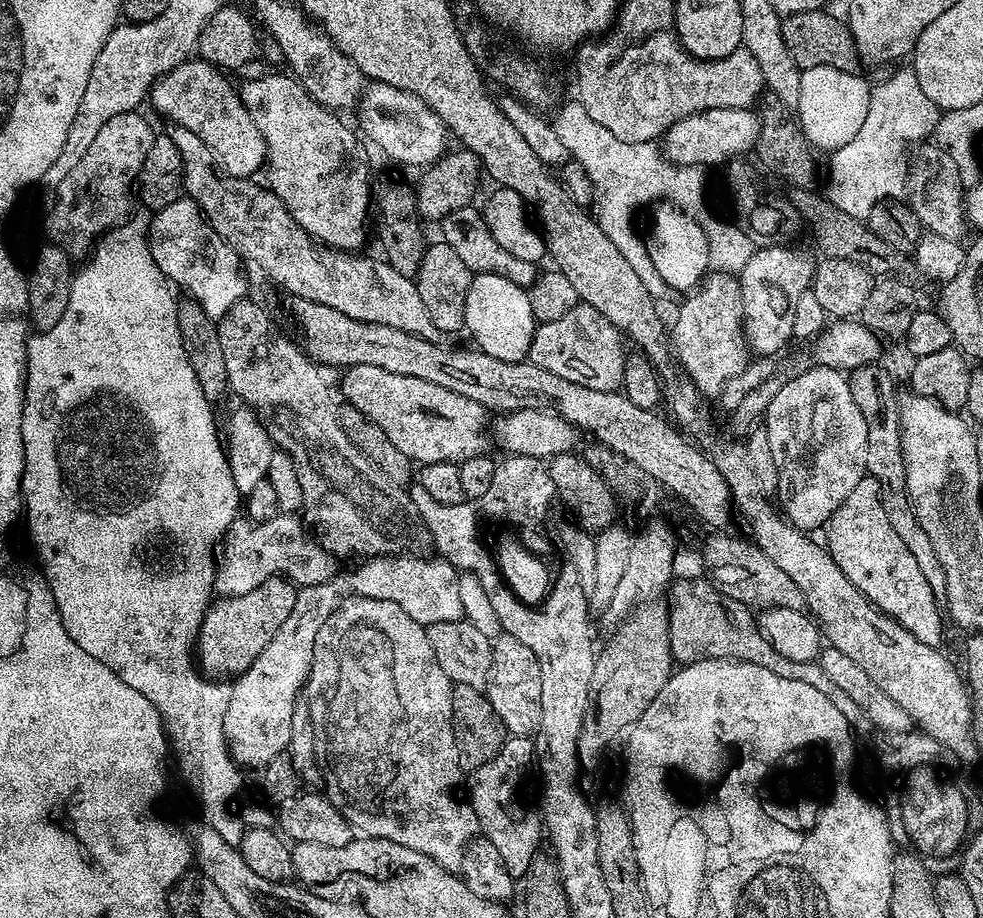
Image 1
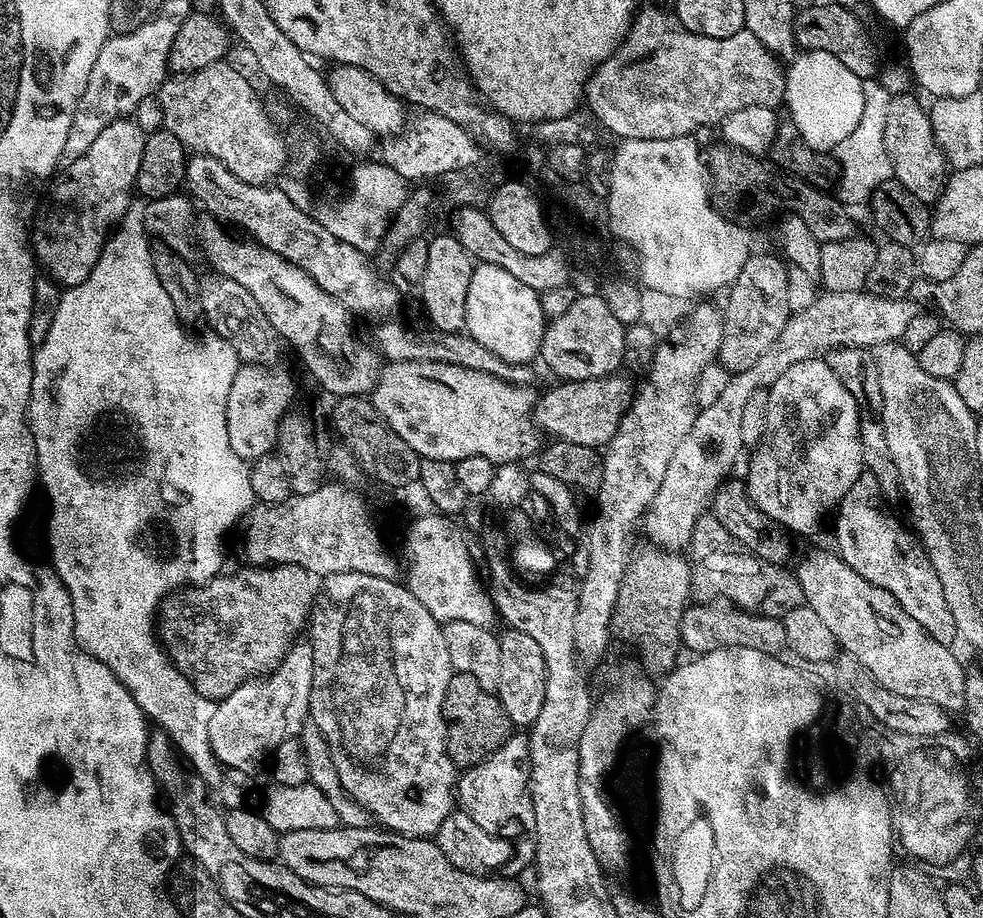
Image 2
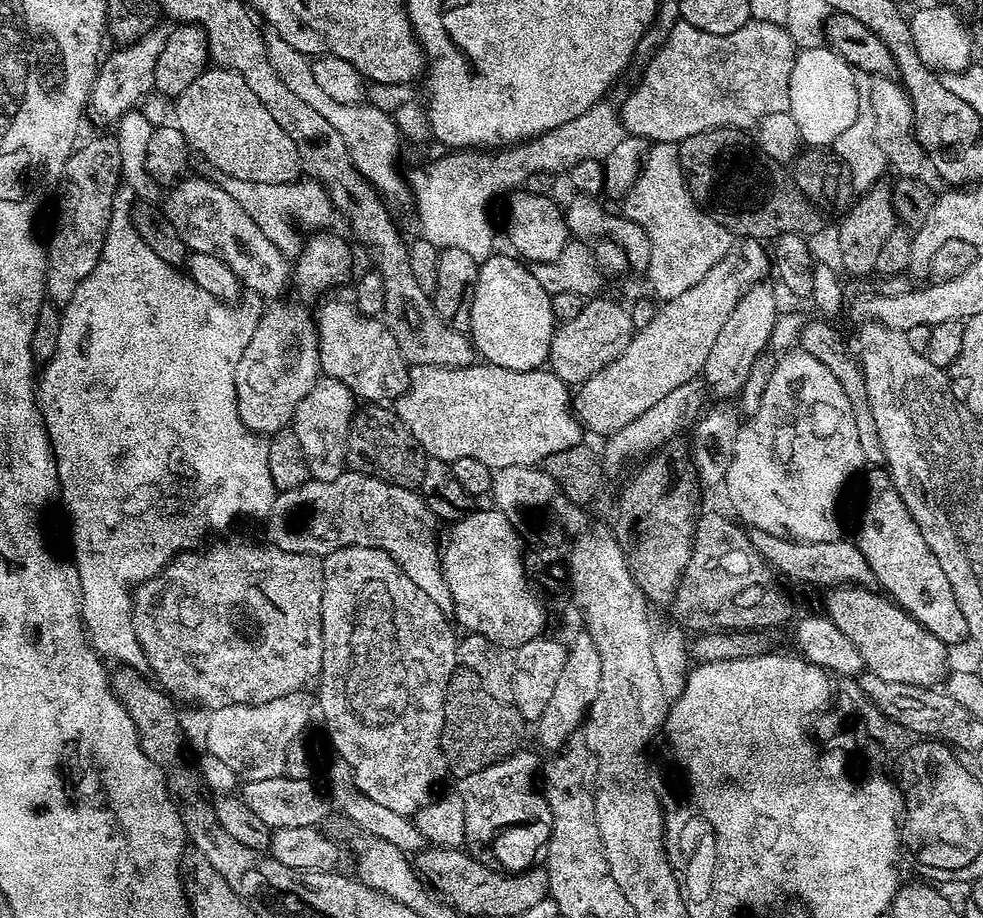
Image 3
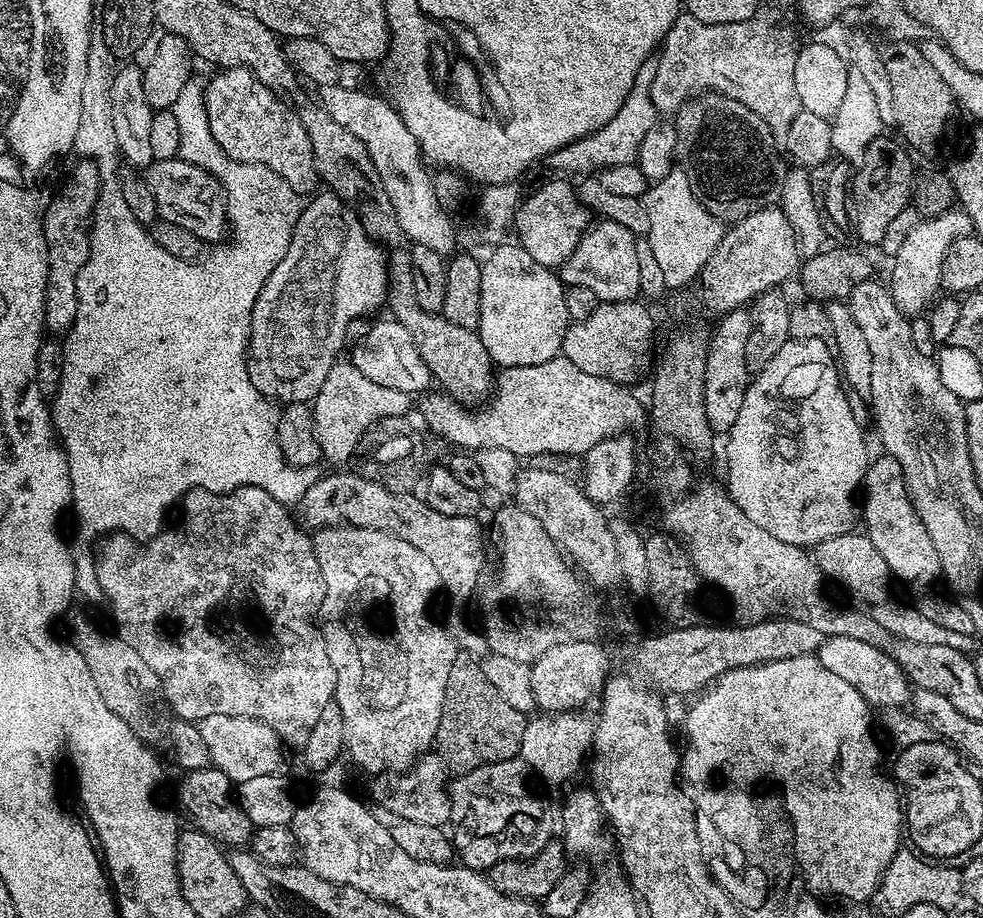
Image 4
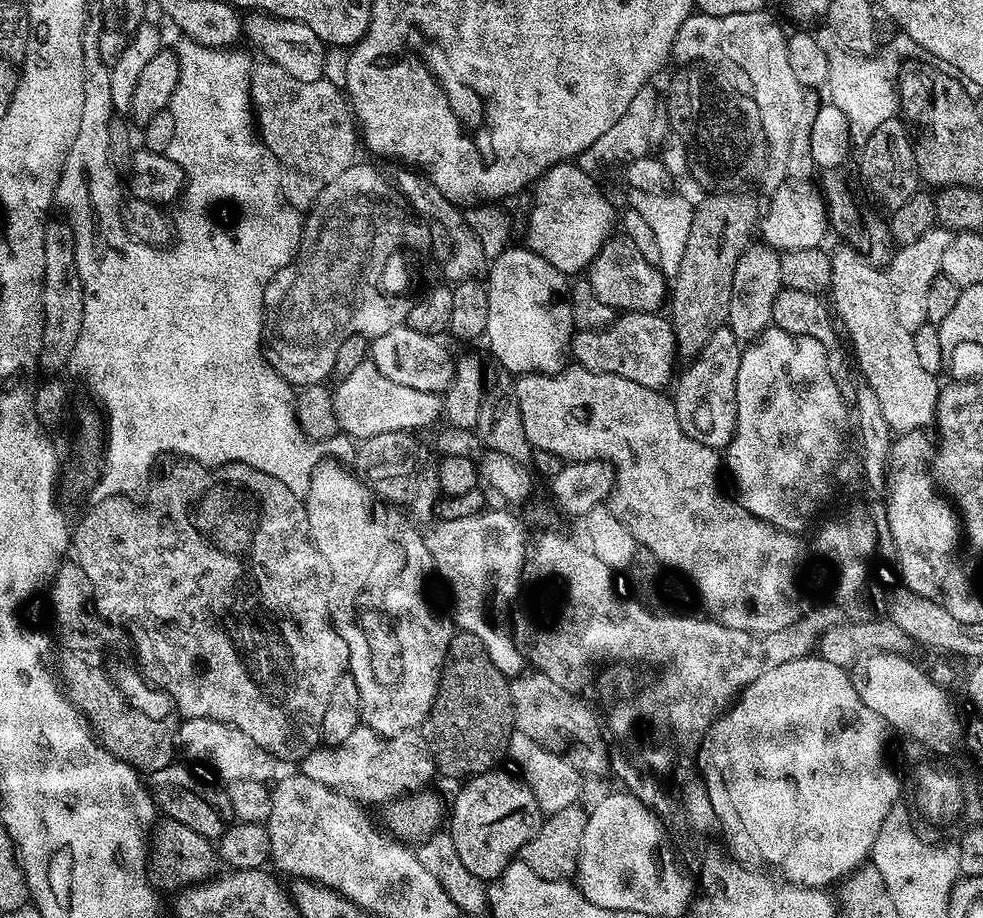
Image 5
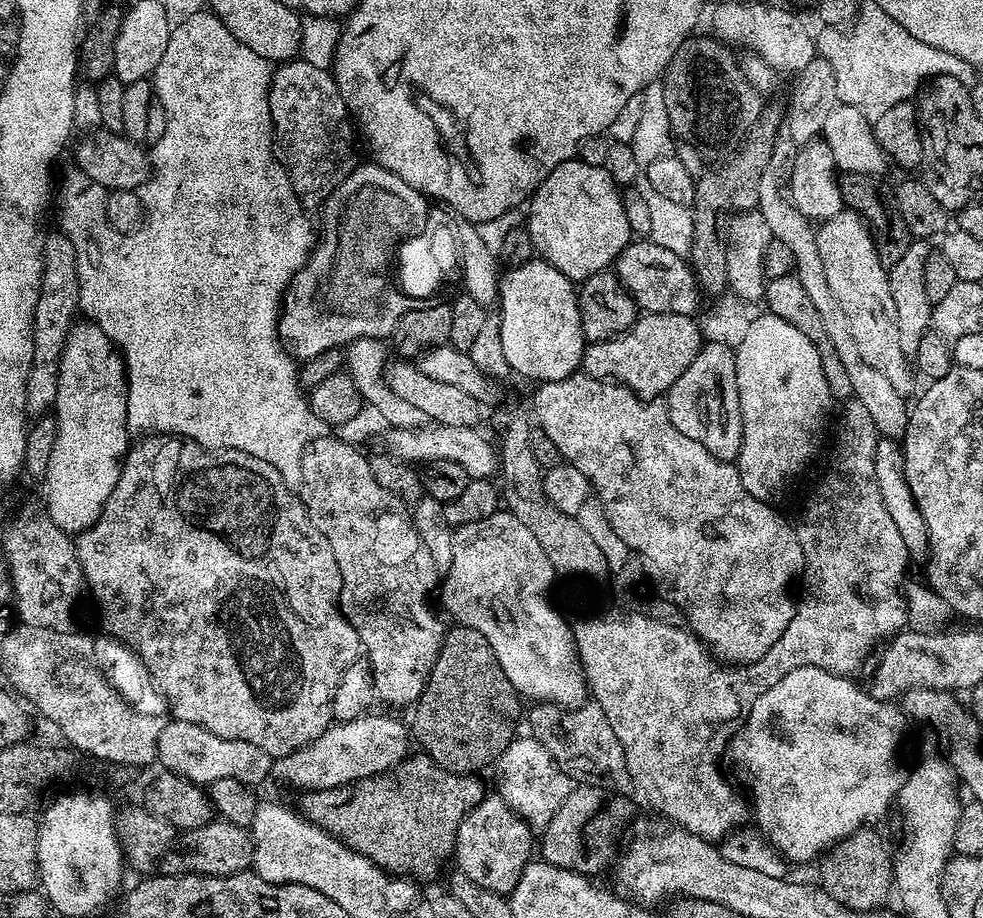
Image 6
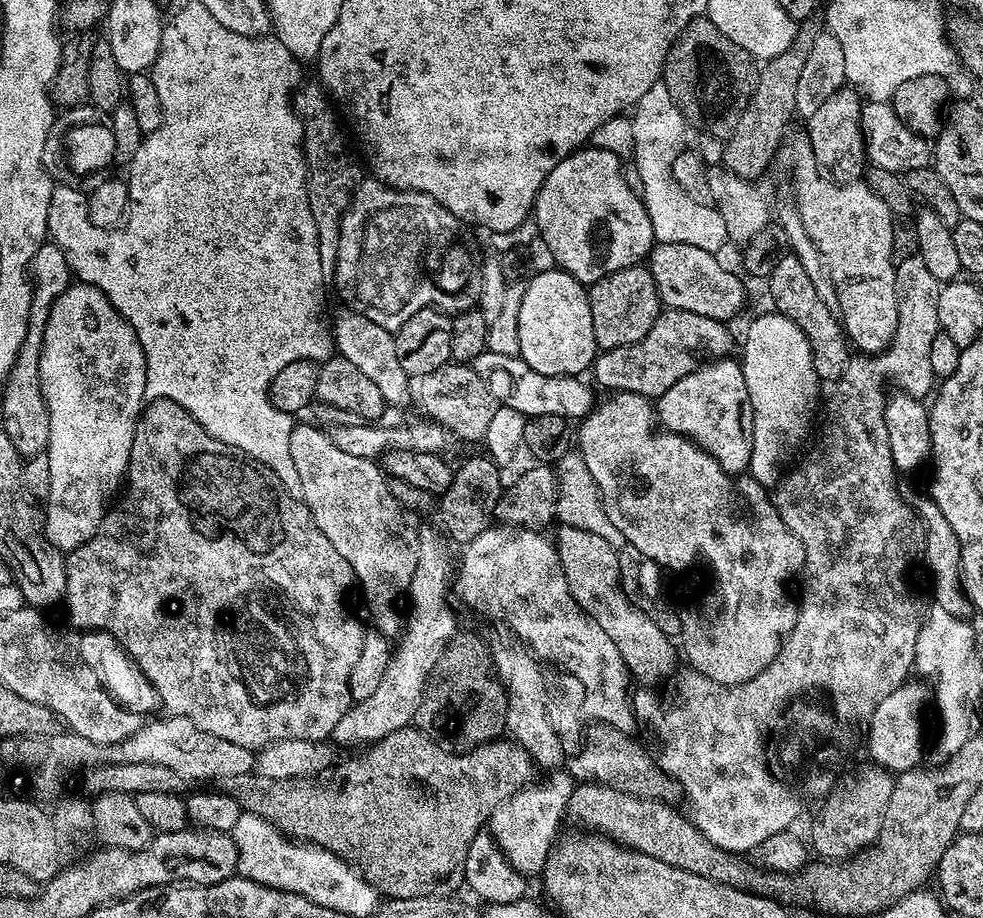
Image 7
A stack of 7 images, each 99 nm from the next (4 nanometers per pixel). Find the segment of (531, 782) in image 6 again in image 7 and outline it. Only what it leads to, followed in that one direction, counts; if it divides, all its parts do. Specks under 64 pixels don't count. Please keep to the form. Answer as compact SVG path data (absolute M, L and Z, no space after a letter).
M560 768L549 771L546 781L528 785L510 798L504 799L489 816L488 828L495 838L496 844L508 856L508 861L526 878L539 877L543 873L545 862L558 838L560 832L558 828L567 815L570 795L573 794L576 782L567 771L562 771L564 770Z

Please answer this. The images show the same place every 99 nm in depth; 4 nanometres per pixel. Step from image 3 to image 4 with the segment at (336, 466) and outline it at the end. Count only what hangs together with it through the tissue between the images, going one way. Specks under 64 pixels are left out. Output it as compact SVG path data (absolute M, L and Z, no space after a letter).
M346 360L336 363L326 376L312 409L315 414L315 436L321 455L332 462L348 463L355 457L365 432L383 420L401 419L410 408L411 393L391 390L366 378L357 367Z

